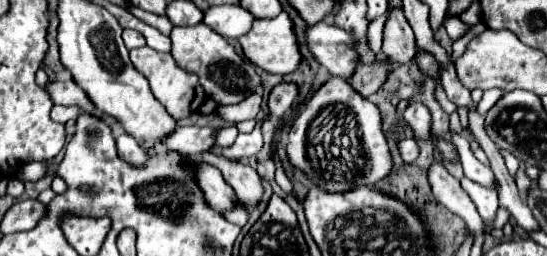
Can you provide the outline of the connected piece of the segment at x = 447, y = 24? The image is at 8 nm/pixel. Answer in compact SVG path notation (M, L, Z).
M450 17L444 19L443 27L446 29L449 37L455 42L457 39L461 39L465 35L465 32L467 33L472 26L463 23L460 17Z

